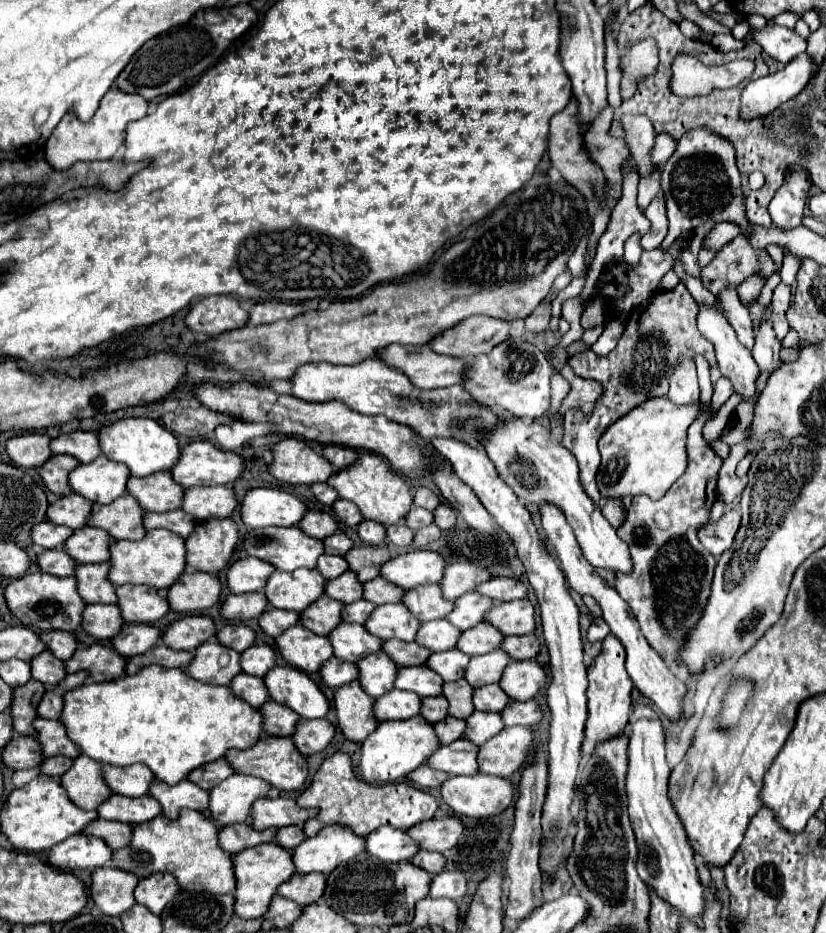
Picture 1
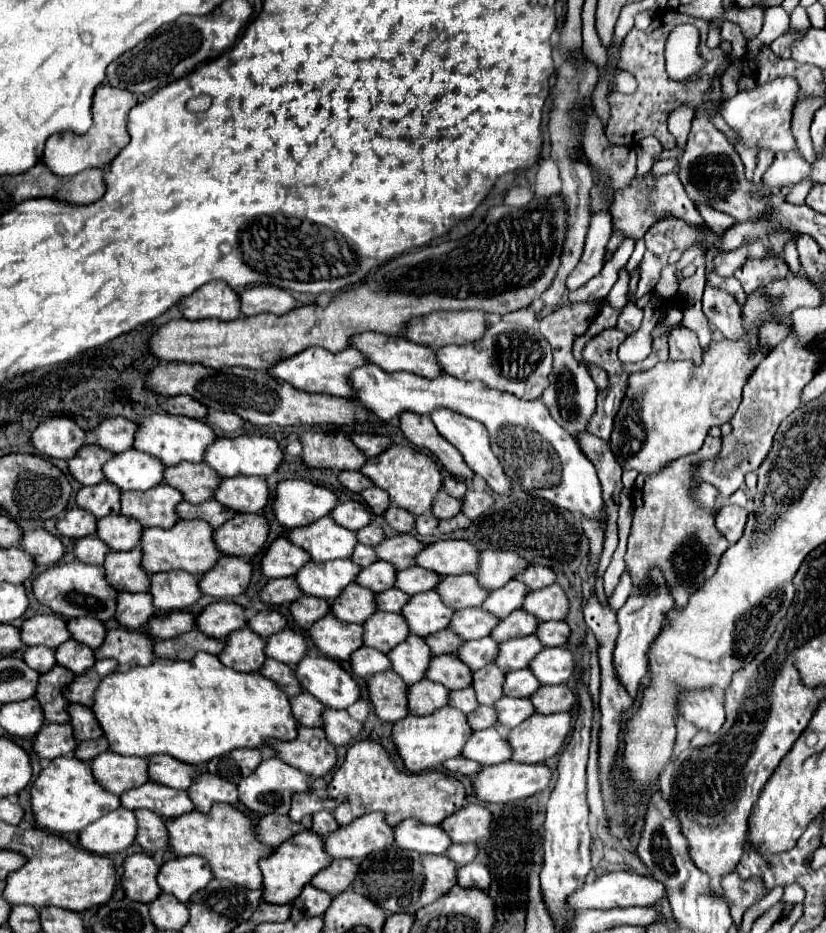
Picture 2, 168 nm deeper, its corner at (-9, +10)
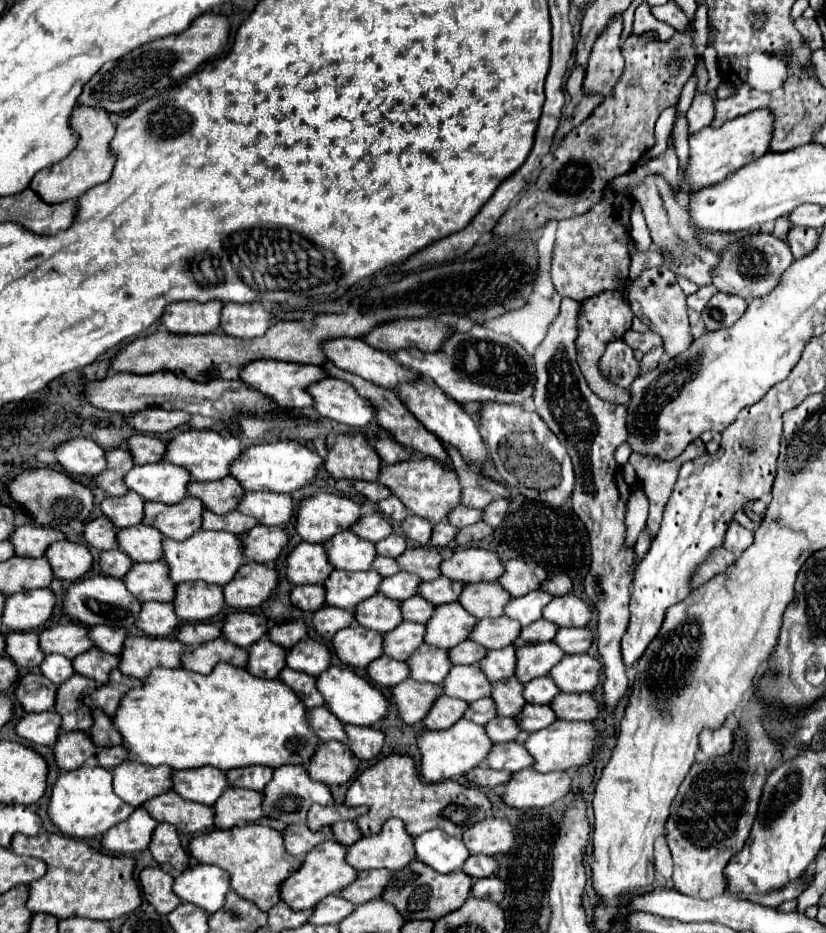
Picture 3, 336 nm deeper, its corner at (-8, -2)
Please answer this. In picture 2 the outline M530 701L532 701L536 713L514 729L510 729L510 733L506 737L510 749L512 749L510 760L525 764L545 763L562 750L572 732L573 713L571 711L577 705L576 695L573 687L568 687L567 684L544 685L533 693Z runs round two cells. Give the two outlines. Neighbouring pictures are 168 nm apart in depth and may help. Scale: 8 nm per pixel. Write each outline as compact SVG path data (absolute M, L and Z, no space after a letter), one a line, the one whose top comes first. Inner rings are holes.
M567 684L544 685L530 697L533 707L541 715L571 712L577 705L573 687Z
M560 712L551 715L534 713L510 729L506 740L512 749L510 760L517 763L541 763L555 756L566 744L572 732L573 713Z

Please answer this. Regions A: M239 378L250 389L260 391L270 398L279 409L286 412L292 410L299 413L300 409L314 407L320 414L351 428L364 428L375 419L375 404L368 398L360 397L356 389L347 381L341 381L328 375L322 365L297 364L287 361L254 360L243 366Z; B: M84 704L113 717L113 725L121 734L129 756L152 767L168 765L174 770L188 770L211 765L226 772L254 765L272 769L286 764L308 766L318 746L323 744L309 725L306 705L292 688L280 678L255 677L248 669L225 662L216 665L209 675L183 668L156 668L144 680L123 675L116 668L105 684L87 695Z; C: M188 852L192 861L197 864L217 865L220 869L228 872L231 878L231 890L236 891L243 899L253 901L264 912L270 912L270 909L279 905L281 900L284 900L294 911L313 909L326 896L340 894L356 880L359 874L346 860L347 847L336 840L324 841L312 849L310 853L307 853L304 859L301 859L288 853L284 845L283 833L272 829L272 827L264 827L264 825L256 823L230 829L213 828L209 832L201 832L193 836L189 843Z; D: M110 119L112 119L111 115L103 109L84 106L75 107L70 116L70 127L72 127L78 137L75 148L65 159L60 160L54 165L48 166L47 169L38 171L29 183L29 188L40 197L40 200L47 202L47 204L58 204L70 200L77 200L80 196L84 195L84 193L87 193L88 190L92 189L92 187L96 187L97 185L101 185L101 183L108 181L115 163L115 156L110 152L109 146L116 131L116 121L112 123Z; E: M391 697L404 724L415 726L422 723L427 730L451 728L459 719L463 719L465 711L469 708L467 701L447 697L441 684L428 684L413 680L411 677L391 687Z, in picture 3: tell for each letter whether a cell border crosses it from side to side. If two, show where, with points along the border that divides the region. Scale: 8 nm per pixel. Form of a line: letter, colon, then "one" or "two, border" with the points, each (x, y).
A: two, border (328, 376), (311, 383), (306, 388), (311, 396), (312, 406)
B: two, border (143, 680), (139, 686), (130, 689), (119, 700), (114, 716)
C: two, border (303, 859), (299, 867), (281, 883), (279, 888), (281, 899)
D: one
E: two, border (443, 694), (435, 699), (422, 722)

